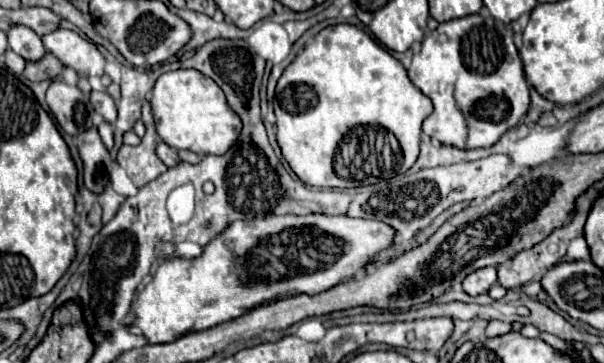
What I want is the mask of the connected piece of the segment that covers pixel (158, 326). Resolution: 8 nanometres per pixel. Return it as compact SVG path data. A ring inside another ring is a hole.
M270 215L264 219L234 221L222 235L214 237L204 253L196 259L166 259L152 281L144 285L132 305L134 325L142 329L142 335L150 343L168 343L184 333L204 331L214 325L242 317L250 309L276 301L280 297L292 297L296 293L322 293L364 269L378 253L386 251L394 243L396 231L370 219L352 219L342 215Z

